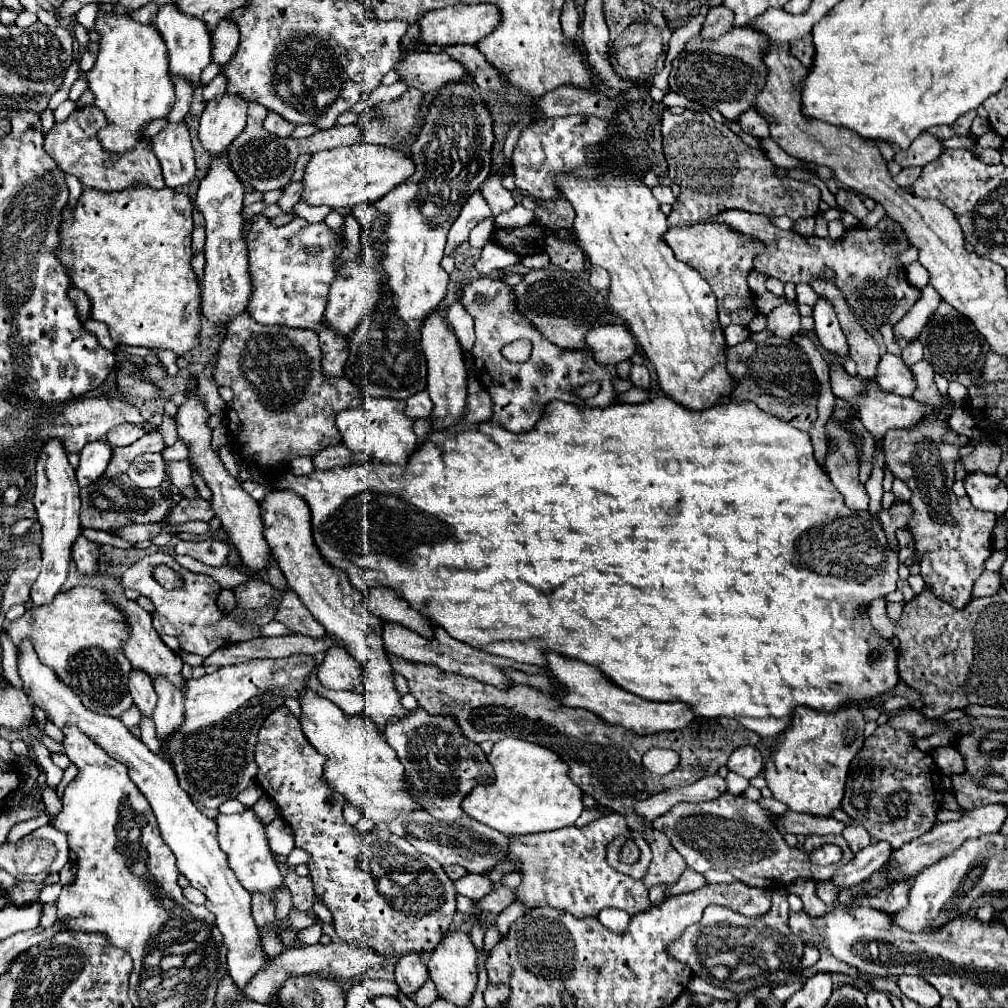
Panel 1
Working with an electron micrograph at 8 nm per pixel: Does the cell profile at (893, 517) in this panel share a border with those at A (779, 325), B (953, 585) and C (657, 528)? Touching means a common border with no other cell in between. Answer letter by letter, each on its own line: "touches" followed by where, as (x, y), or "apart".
A: apart
B: touches (911, 512)
C: touches (886, 537)

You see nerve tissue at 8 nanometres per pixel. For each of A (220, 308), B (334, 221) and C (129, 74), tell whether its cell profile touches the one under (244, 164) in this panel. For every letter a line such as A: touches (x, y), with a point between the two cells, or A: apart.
A: touches (232, 169)
B: apart
C: apart

